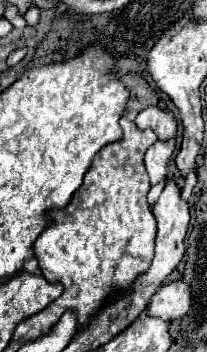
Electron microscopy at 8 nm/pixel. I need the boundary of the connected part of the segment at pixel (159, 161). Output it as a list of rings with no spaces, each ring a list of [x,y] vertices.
[[[172,138],[172,140],[156,142],[148,148],[148,152],[144,156],[144,164],[146,164],[146,170],[148,170],[152,184],[158,184],[160,180],[166,178],[166,166],[168,166],[168,160],[174,152],[174,146],[176,144],[174,144],[174,138]]]

